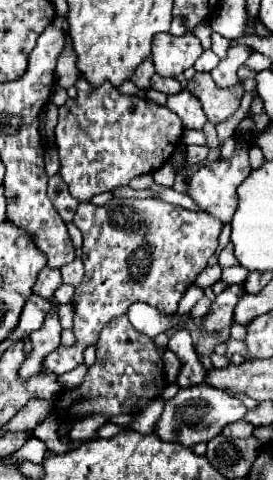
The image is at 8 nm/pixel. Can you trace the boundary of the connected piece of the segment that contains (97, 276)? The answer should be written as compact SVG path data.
M115 197L103 207L81 203L73 217L73 223L83 233L81 261L85 265L85 277L81 285L75 287L75 299L73 299L73 309L75 309L73 333L77 337L77 343L73 347L61 347L57 349L57 353L49 353L49 357L45 357L45 369L57 375L63 375L81 365L83 351L89 345L95 345L101 329L111 319L125 315L129 305L143 301L157 307L159 313L163 315L173 315L185 291L195 283L197 275L207 267L209 257L217 251L219 235L223 229L223 223L211 217L209 213L187 211L159 199L125 199L125 197Z

